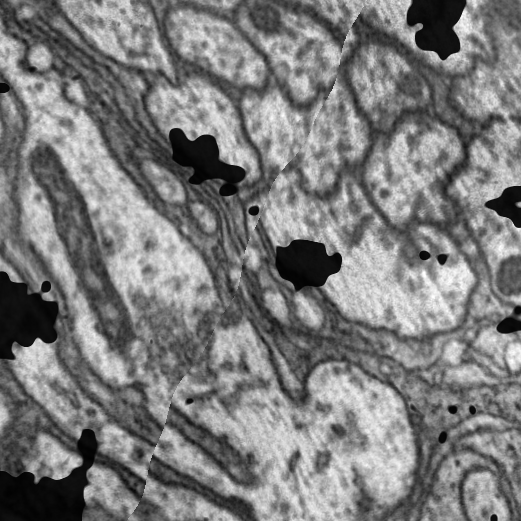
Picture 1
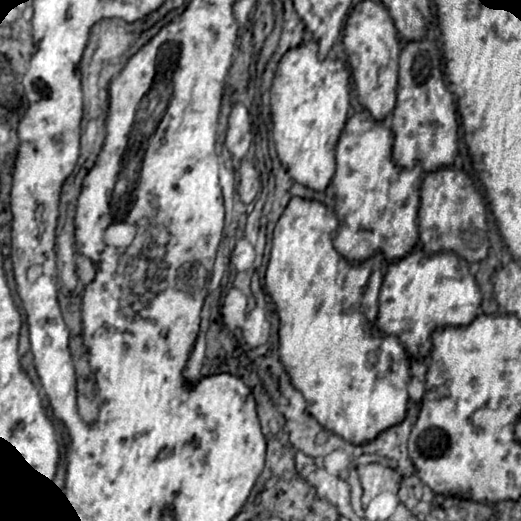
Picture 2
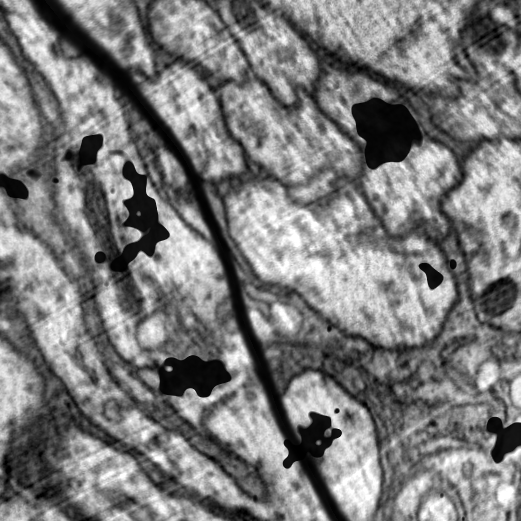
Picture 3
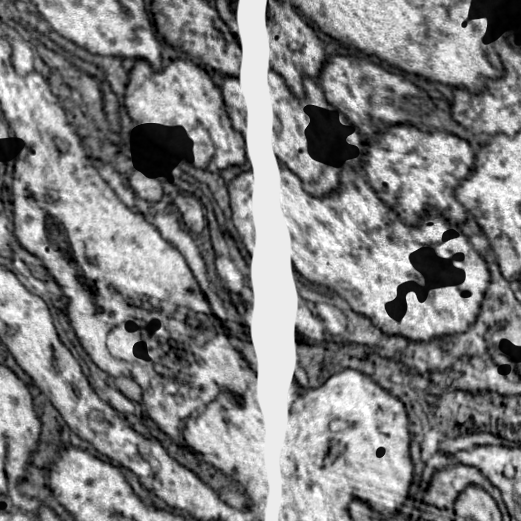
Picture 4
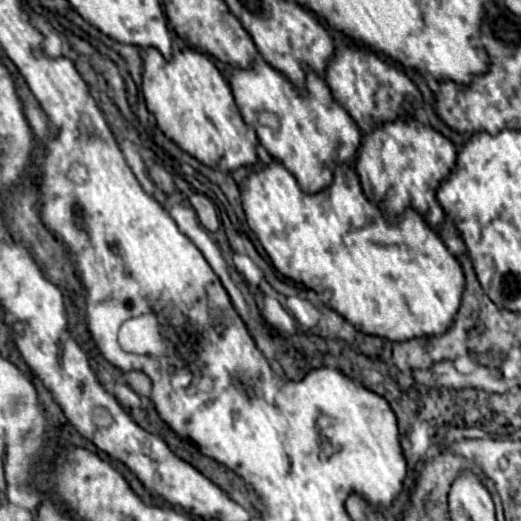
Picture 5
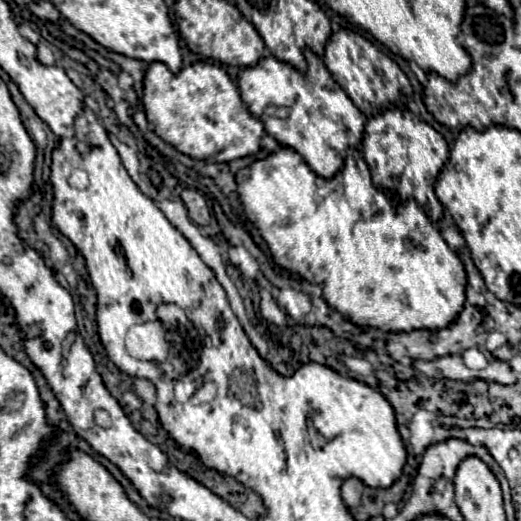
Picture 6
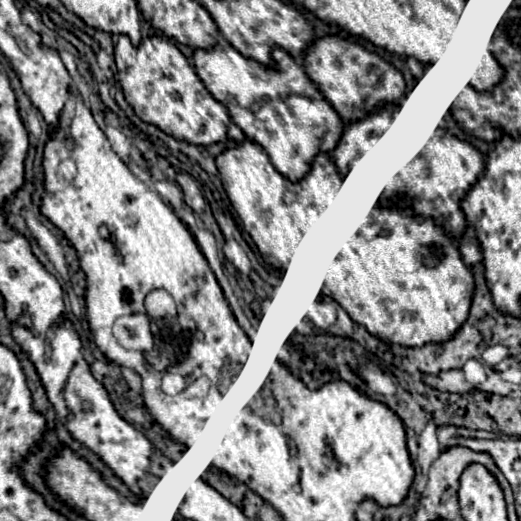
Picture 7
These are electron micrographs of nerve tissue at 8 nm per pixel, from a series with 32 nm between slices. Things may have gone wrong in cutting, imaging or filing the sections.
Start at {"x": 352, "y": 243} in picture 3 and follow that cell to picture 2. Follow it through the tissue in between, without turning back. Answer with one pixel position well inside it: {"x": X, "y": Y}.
{"x": 356, "y": 381}

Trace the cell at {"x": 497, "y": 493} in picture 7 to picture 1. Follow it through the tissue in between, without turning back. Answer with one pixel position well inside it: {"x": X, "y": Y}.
{"x": 488, "y": 510}

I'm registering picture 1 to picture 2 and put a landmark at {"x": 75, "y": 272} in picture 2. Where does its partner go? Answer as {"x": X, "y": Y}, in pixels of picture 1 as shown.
{"x": 126, "y": 403}

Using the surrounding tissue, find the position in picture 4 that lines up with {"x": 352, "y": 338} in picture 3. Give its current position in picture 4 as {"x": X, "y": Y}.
{"x": 393, "y": 337}

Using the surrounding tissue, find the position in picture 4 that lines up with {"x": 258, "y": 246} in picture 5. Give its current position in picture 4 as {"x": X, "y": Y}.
{"x": 243, "y": 248}

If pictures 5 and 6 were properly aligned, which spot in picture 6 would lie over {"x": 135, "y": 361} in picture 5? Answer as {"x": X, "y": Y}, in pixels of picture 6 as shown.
{"x": 141, "y": 367}

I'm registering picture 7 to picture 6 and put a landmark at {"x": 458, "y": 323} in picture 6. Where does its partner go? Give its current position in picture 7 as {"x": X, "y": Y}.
{"x": 460, "y": 340}

